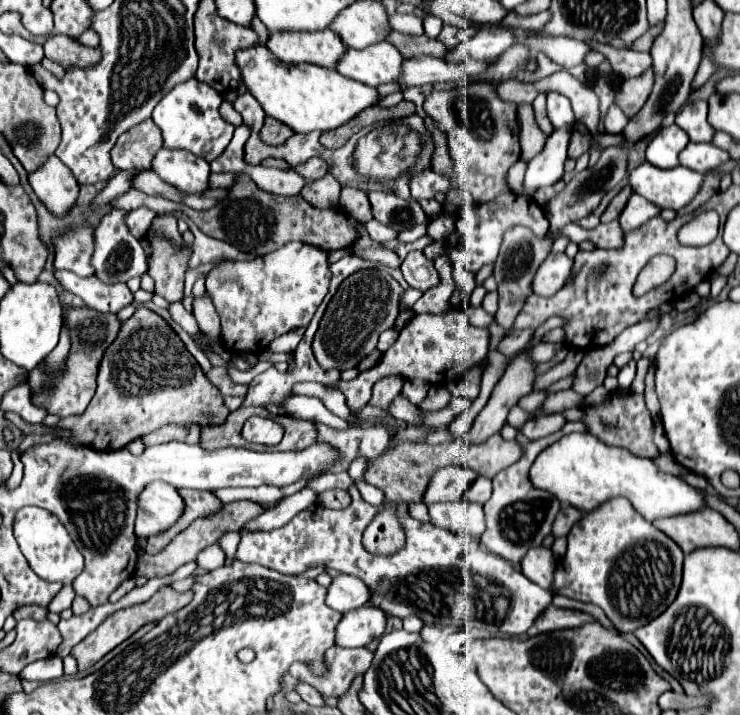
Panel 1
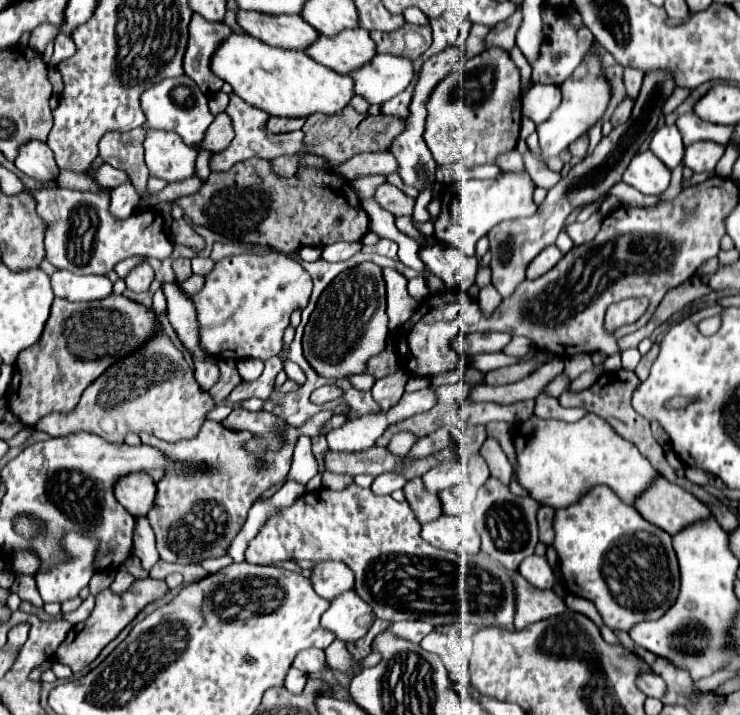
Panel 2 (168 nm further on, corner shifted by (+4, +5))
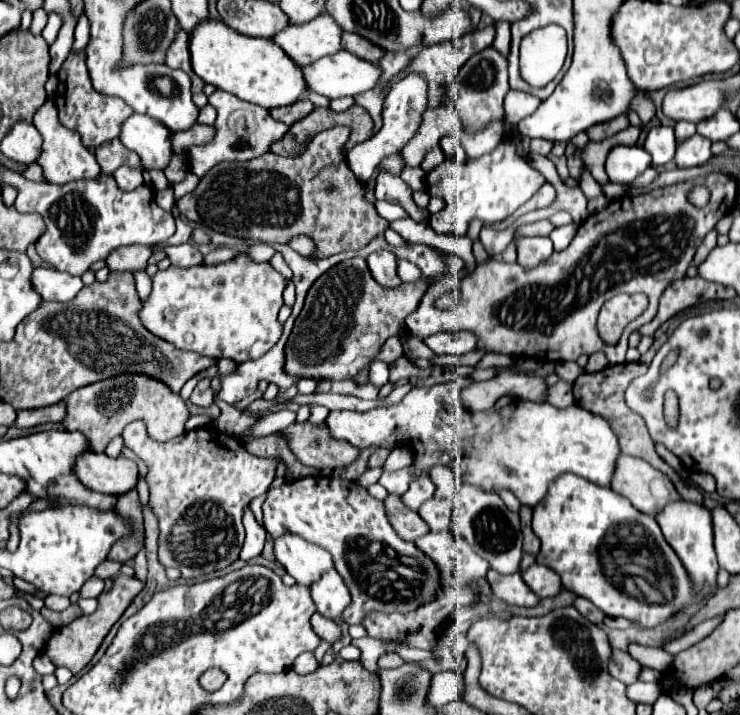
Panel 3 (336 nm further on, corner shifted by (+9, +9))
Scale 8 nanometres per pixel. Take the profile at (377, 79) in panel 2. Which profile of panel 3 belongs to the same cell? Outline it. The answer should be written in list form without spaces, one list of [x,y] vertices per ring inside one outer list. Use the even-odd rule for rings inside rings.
[[[340,51],[338,55],[328,55],[324,59],[316,59],[316,63],[302,65],[300,69],[302,69],[302,75],[304,75],[304,83],[308,83],[306,85],[308,91],[324,95],[328,99],[338,99],[338,97],[346,97],[346,95],[354,97],[362,91],[376,87],[378,77],[380,77],[380,69],[374,63],[358,59],[352,53],[348,55],[348,51]]]

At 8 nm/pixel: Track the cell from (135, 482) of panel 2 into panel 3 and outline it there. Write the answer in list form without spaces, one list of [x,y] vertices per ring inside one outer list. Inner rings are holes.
[[[88,453],[76,459],[76,479],[92,491],[122,495],[136,487],[138,469],[134,461],[124,457],[110,459],[104,453]]]

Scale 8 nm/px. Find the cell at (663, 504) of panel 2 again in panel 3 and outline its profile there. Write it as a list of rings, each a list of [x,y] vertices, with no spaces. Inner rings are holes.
[[[620,455],[616,459],[610,489],[630,499],[630,503],[646,515],[656,515],[668,503],[682,499],[666,475],[630,455]]]

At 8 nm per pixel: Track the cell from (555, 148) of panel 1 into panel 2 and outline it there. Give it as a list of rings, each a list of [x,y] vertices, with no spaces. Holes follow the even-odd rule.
[[[591,49],[585,57],[585,61],[581,63],[581,67],[561,85],[563,91],[563,101],[559,105],[559,109],[551,115],[551,119],[547,119],[545,123],[537,125],[537,133],[539,133],[539,153],[533,153],[535,159],[543,165],[547,165],[547,161],[551,157],[557,157],[563,149],[569,147],[571,141],[579,139],[585,131],[589,131],[603,115],[607,101],[609,101],[609,85],[601,73],[601,65],[599,65],[599,57],[595,53],[595,49]]]

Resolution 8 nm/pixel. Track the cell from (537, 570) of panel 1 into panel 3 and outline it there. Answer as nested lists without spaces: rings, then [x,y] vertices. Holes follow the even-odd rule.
[[[534,563],[532,567],[528,567],[528,569],[522,573],[522,579],[524,579],[524,583],[526,583],[540,599],[556,597],[556,595],[560,593],[560,589],[562,589],[560,577],[556,575],[556,571],[552,571],[550,567],[538,565],[538,563]]]

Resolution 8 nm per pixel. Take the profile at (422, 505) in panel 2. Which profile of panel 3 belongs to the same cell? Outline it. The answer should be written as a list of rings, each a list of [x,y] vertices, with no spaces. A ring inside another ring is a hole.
[[[388,495],[384,499],[384,507],[388,511],[388,519],[390,519],[394,531],[404,541],[416,541],[418,537],[422,537],[422,535],[428,533],[428,525],[420,519],[418,513],[410,511],[408,507],[404,507],[404,503],[400,501],[400,497]]]

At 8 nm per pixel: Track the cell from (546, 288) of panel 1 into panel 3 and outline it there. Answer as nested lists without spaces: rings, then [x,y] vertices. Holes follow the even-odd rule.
[[[522,237],[518,243],[518,263],[522,267],[536,267],[552,255],[550,237]]]

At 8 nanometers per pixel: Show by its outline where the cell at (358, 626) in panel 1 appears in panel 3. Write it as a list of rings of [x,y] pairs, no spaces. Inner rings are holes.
[[[336,569],[324,571],[324,575],[320,575],[320,579],[310,585],[310,595],[316,605],[316,611],[334,621],[340,619],[342,611],[350,603],[348,587]]]

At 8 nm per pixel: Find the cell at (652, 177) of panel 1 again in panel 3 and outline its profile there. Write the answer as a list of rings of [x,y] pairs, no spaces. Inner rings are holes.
[[[616,145],[606,159],[606,175],[614,183],[628,183],[644,173],[650,165],[650,155],[638,145]]]

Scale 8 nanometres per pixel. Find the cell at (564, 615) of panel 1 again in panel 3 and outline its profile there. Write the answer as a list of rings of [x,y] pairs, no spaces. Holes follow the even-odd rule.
[[[494,569],[488,571],[488,583],[492,585],[492,599],[502,599],[508,605],[534,607],[540,599],[530,591],[530,587],[522,581],[520,573],[502,575]]]

